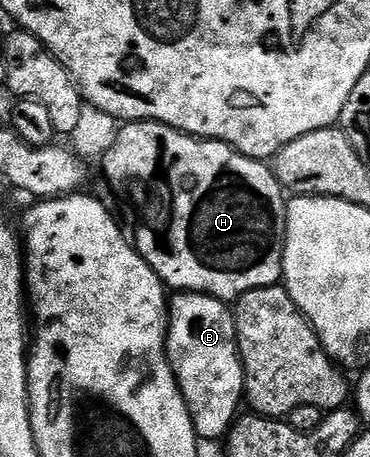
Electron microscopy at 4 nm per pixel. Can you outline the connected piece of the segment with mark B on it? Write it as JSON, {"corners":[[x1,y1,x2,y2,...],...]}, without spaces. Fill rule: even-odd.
{"corners":[[180,292,166,310,168,363,180,385,197,439,220,438,241,413,244,393,244,365,236,347,236,319,233,311,209,294]]}

